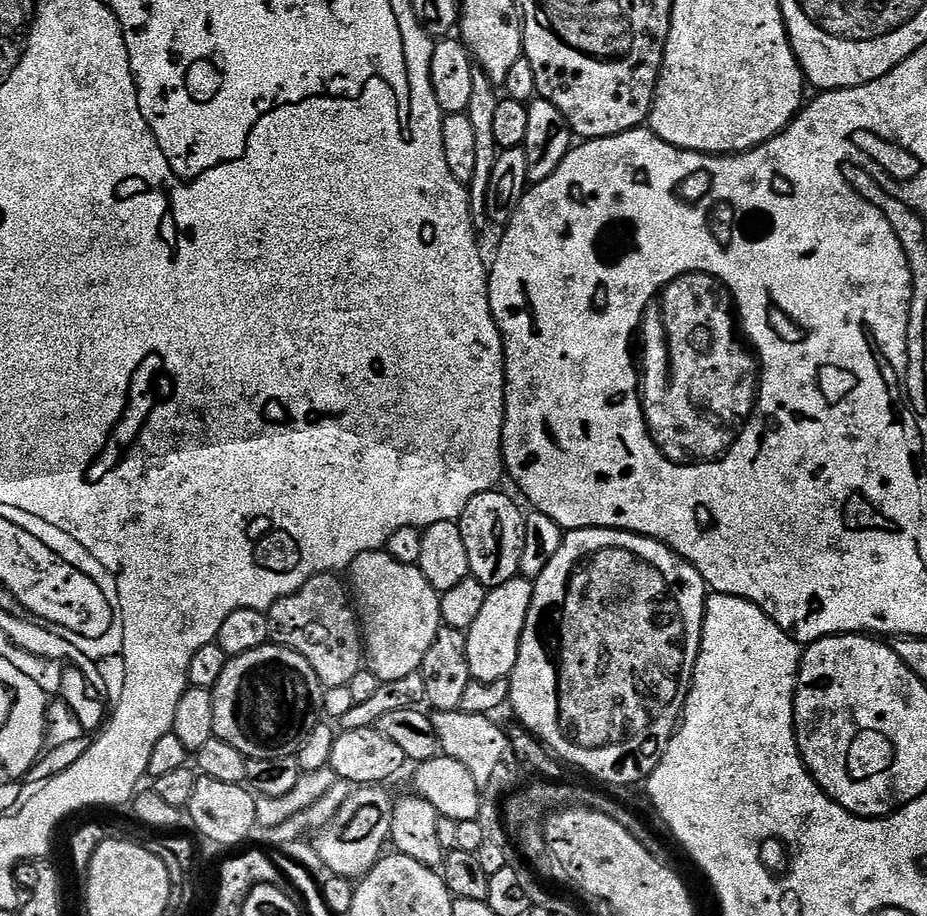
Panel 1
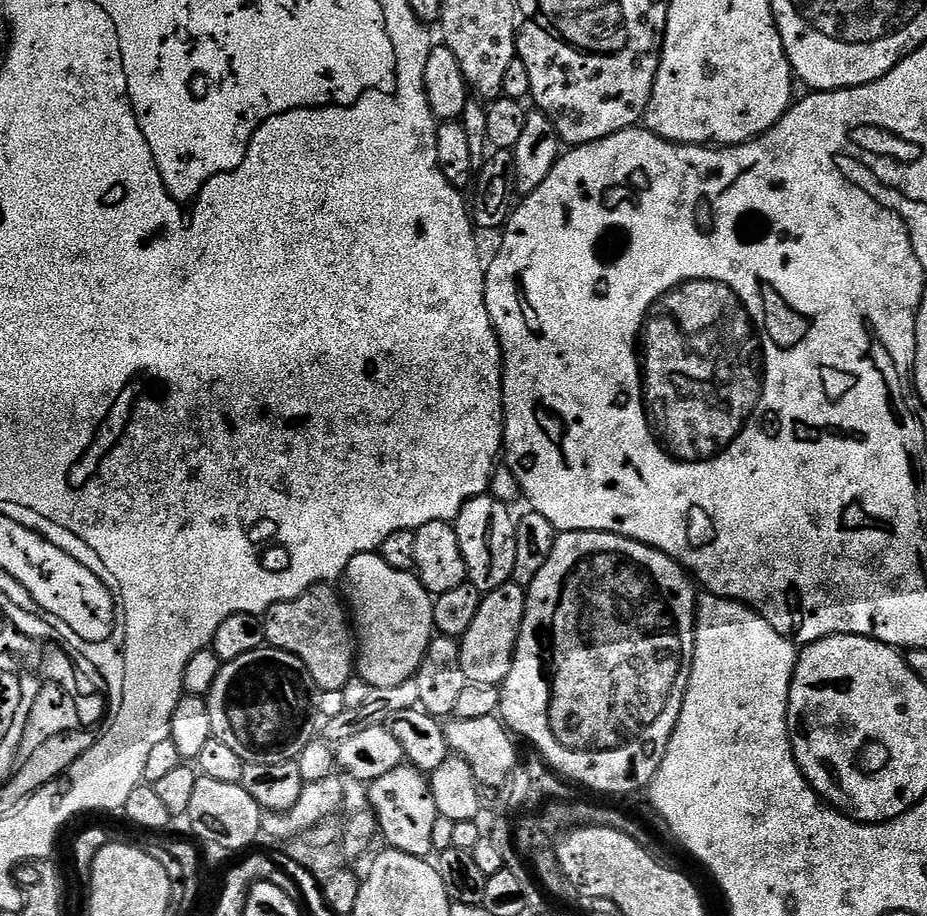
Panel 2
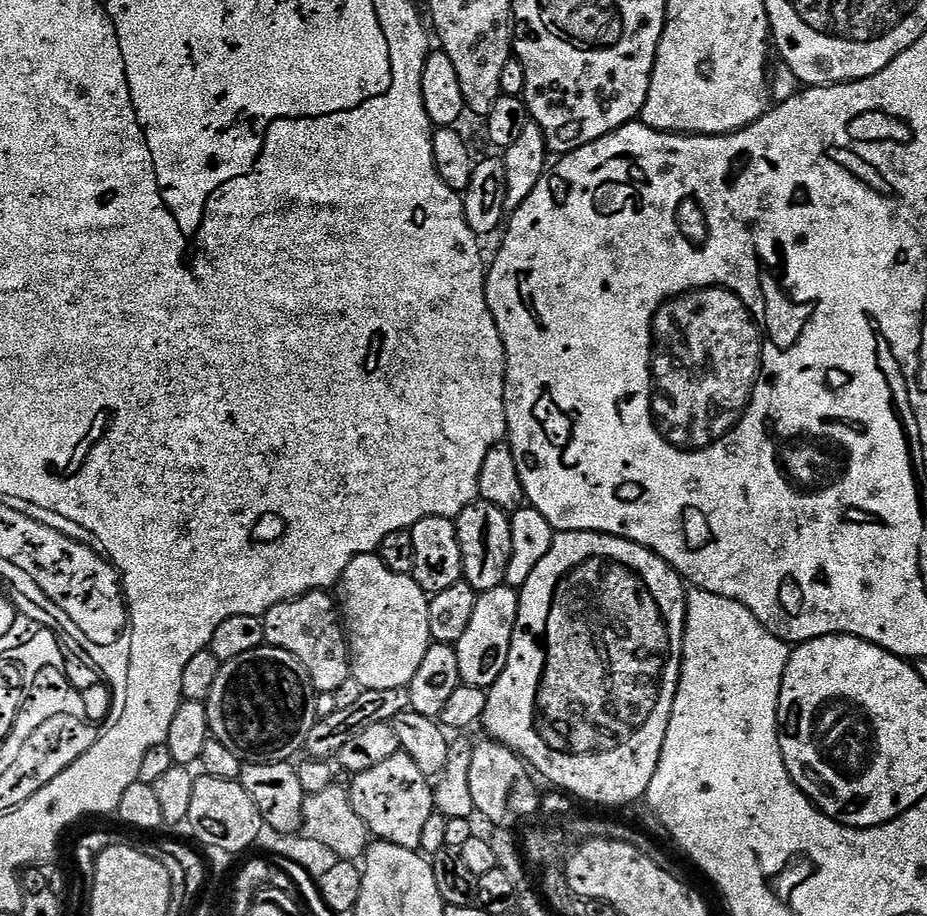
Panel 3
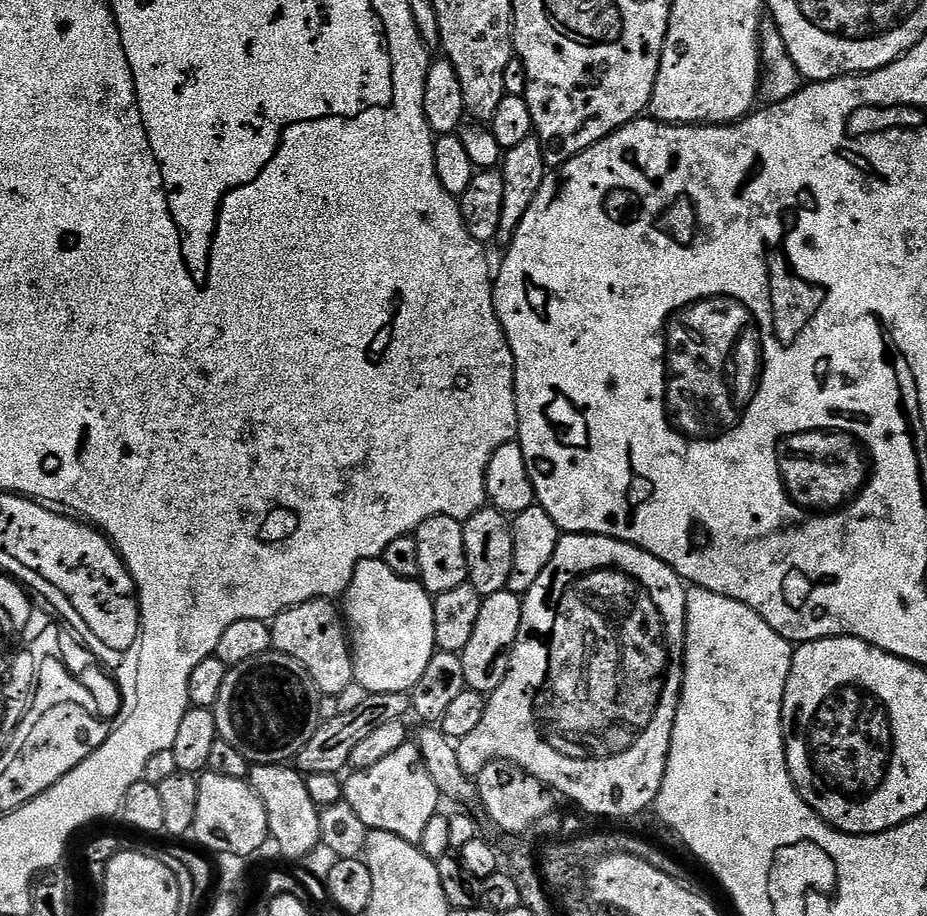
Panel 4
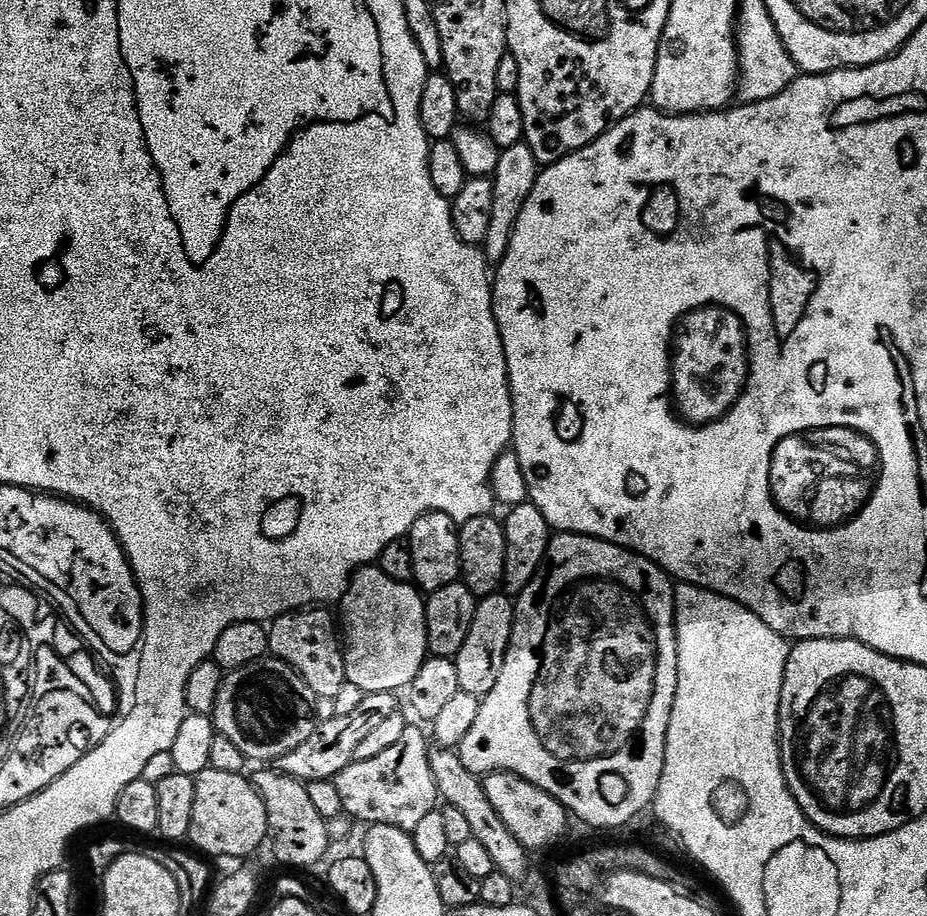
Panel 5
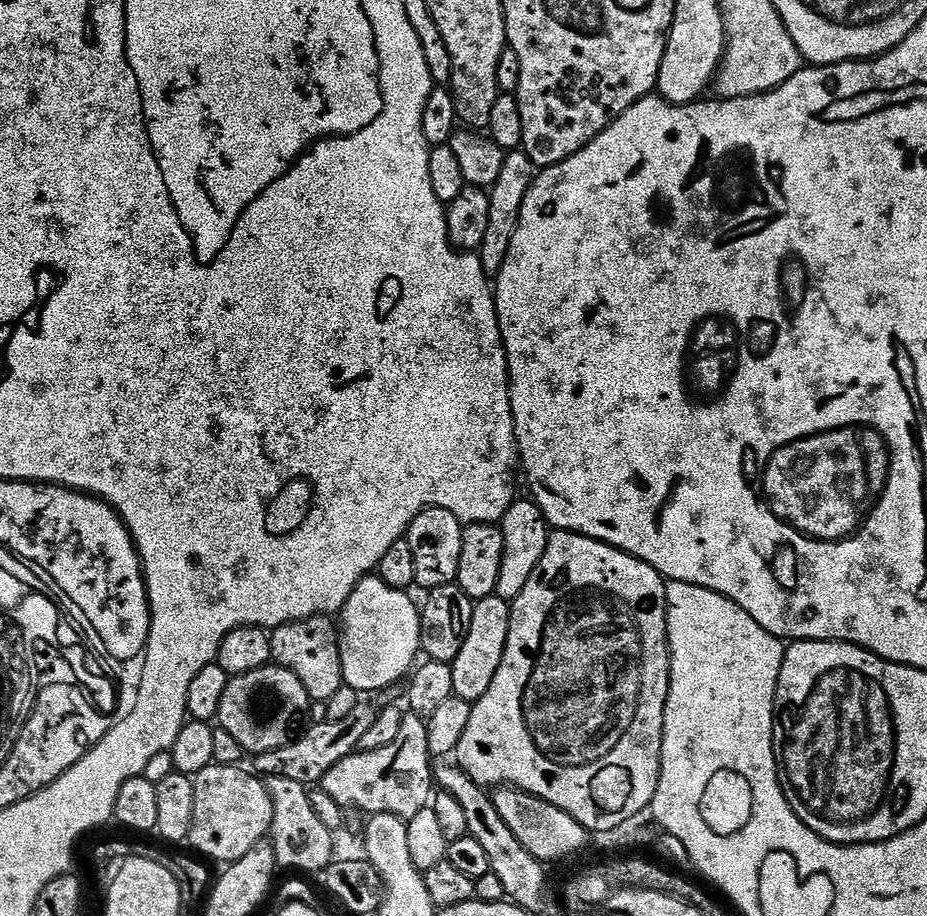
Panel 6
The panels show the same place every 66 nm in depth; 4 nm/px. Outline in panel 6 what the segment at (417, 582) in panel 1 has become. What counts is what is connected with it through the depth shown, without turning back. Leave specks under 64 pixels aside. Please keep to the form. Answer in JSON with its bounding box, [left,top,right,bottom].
[338,574,421,692]

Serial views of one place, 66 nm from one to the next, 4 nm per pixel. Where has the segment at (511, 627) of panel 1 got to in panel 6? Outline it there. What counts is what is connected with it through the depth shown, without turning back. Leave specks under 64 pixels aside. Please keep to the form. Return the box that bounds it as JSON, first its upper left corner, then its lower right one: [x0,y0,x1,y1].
[451,594,511,702]

